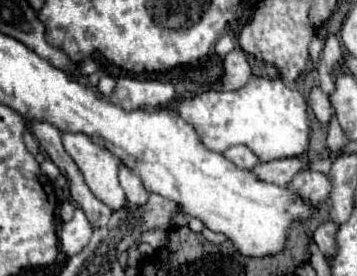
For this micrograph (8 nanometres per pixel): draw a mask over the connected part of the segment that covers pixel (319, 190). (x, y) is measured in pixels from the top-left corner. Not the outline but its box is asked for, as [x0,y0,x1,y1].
[287,169,331,205]

